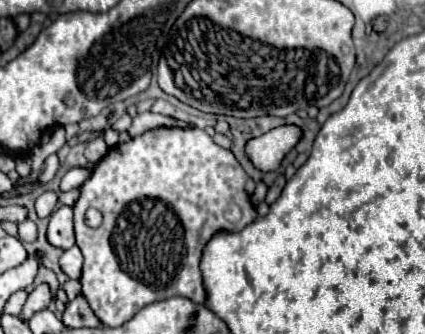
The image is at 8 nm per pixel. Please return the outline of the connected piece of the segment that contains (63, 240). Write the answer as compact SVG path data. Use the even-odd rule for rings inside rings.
M60 206L52 212L46 238L52 246L60 250L68 250L74 246L74 224L72 224L72 208Z

